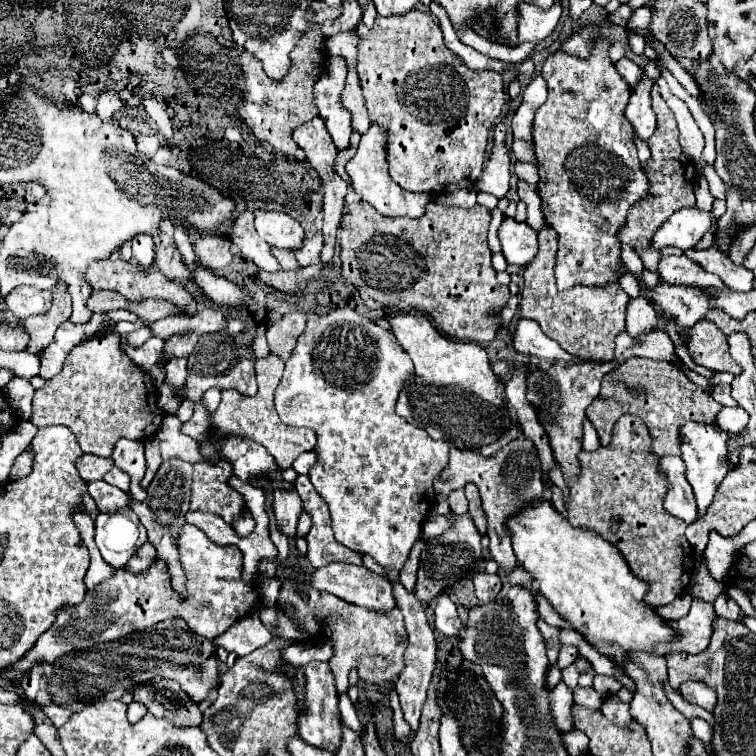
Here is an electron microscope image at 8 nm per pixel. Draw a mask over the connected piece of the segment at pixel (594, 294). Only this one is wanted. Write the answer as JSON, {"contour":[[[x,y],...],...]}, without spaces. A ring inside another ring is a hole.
{"contour":[[[545,226],[539,232],[539,254],[523,270],[525,288],[519,302],[519,316],[537,320],[545,336],[559,342],[559,346],[571,356],[577,356],[581,360],[611,360],[615,350],[615,338],[625,330],[627,304],[631,296],[619,286],[619,282],[595,288],[575,286],[559,292],[553,276],[557,240],[559,236],[551,226]]]}

